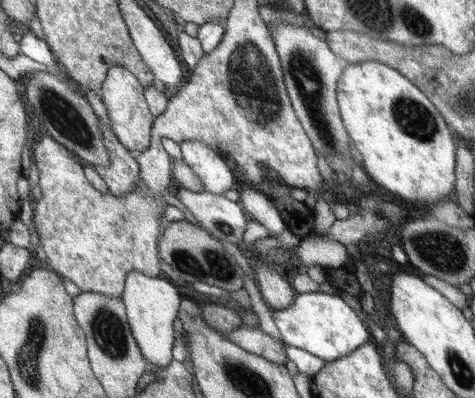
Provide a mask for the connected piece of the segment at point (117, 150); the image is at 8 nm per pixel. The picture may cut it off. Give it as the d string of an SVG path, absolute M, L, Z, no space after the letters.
M98 120L102 132L103 144L107 149L110 163L107 166L92 166L94 171L105 181L109 195L120 198L136 188L140 182L140 169L135 155L129 152L108 127Z

